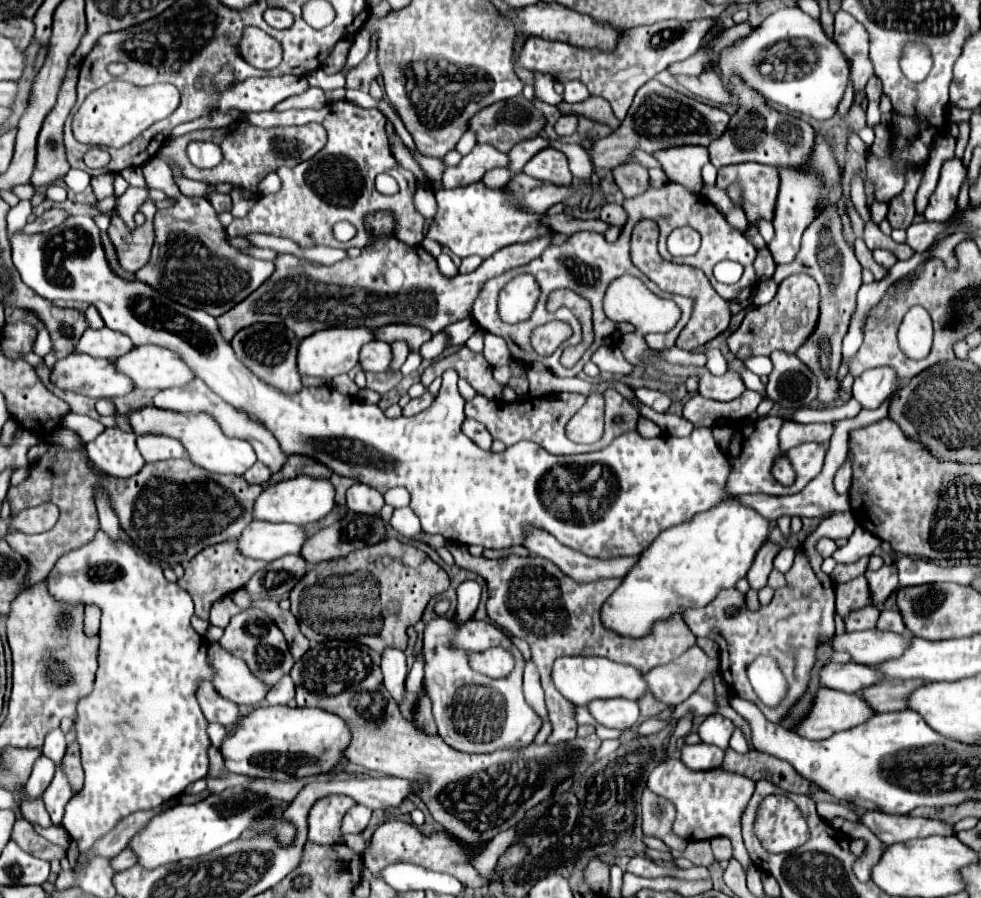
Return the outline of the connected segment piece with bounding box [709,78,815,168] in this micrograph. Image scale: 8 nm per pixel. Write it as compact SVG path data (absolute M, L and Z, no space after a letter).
M733 78L733 82L729 82L729 90L737 98L739 108L731 116L721 138L709 144L709 158L717 168L739 162L759 162L771 166L801 166L807 162L813 148L815 130L805 120L771 108L771 104L765 102L759 92L751 90L741 78Z

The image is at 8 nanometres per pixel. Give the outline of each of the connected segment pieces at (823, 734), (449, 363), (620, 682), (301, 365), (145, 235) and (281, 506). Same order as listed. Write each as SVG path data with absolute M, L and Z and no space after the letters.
M819 688L811 710L793 728L793 732L807 740L825 740L835 732L849 730L861 722L867 722L871 716L873 710L859 694Z
M461 346L455 354L433 362L423 372L421 376L422 384L428 387L435 378L439 378L449 368L453 368L459 374L459 378L467 380L485 398L489 398L489 400L499 400L501 398L503 384L499 384L493 378L493 370L491 370L489 362L485 360L485 356L481 352L471 352L467 346Z
M563 656L557 658L553 664L551 680L555 688L575 706L585 706L585 702L591 702L593 698L627 698L637 700L647 692L643 674L631 666L611 662L607 658L599 656Z
M327 328L309 338L303 338L297 352L297 370L301 376L319 376L319 378L335 378L339 374L349 372L357 364L357 354L363 342L375 340L371 328Z
M147 200L141 206L141 212L145 214L143 226L129 230L119 216L113 216L107 230L107 236L115 246L119 264L127 272L135 272L141 266L145 266L145 262L149 262L149 246L153 246L153 216L157 208L151 200Z
M297 476L291 480L281 480L277 484L267 486L253 504L253 518L271 522L271 524L295 524L305 526L325 518L335 504L335 488L329 480Z

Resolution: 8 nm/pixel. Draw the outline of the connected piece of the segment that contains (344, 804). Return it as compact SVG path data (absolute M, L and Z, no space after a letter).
M329 794L327 798L319 798L309 810L309 834L341 834L341 818L355 802L349 796Z

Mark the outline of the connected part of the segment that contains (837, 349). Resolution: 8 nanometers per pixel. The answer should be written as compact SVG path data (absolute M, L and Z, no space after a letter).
M829 206L829 210L823 210L817 216L817 220L809 226L809 230L805 230L797 258L791 264L777 265L773 278L777 284L780 284L785 278L797 274L797 272L813 276L821 288L821 308L819 308L817 326L813 330L813 334L797 350L797 356L819 378L819 400L833 402L839 394L837 370L839 370L839 362L841 362L841 340L847 334L849 318L855 310L855 294L861 286L861 264L857 262L855 252L847 246L847 242L841 234L839 212L833 210L833 206Z

